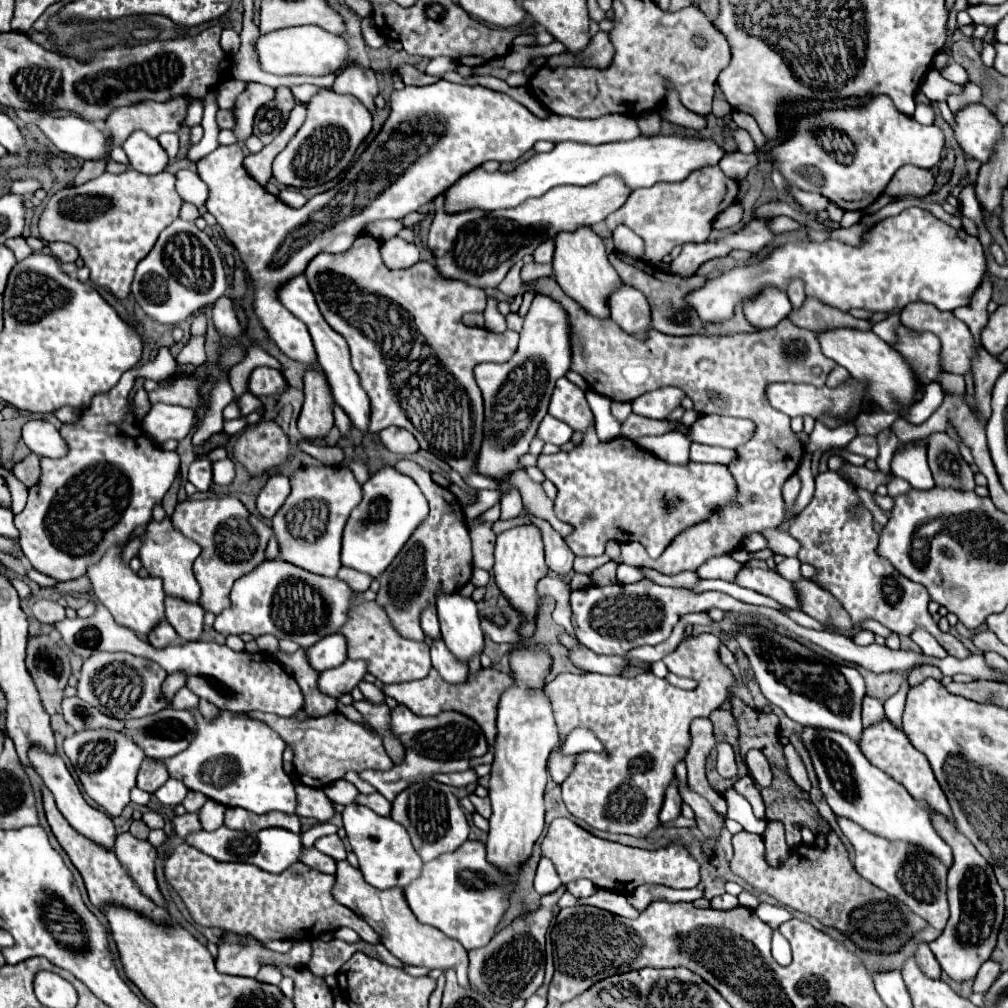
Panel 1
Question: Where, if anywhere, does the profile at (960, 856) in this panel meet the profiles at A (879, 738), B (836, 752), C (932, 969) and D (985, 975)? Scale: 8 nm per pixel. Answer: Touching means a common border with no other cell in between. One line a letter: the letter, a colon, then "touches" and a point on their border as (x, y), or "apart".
A: touches (943, 817)
B: touches (943, 839)
C: touches (934, 956)
D: touches (979, 968)

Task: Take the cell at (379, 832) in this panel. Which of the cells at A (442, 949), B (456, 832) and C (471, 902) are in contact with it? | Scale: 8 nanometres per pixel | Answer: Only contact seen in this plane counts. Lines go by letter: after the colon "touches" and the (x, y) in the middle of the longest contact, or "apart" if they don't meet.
A: touches (373, 885)
B: touches (409, 837)
C: touches (417, 877)

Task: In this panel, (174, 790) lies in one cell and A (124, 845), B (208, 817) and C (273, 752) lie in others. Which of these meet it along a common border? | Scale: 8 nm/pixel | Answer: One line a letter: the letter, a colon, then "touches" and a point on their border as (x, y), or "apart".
A: apart
B: apart
C: touches (181, 781)

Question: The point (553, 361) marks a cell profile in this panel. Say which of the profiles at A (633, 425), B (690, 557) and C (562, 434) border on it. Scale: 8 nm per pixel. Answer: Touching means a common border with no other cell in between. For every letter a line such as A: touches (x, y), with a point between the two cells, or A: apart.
A: apart
B: touches (569, 321)
C: touches (539, 424)

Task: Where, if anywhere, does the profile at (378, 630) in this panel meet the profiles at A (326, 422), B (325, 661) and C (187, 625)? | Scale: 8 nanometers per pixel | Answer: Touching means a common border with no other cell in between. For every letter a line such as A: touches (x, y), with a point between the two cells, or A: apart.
A: apart
B: touches (347, 643)
C: apart

